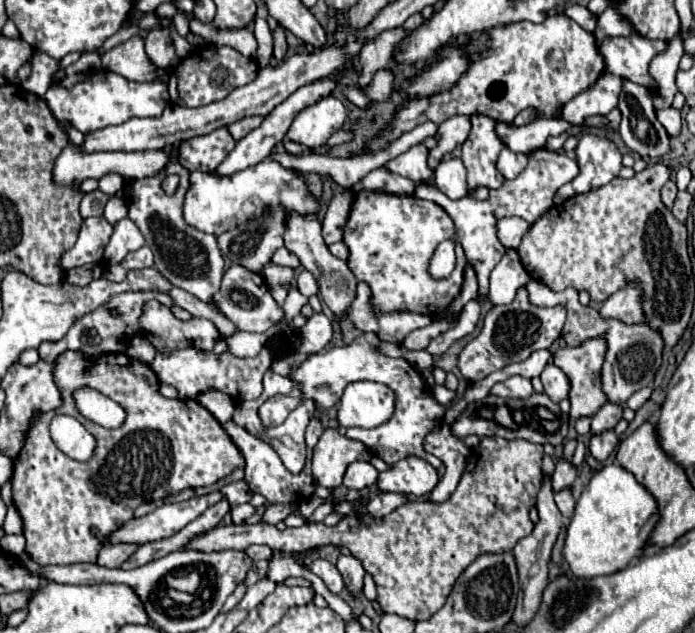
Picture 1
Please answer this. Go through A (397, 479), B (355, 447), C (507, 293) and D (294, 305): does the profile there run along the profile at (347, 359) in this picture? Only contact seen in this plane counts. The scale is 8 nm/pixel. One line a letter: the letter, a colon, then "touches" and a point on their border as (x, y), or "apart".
A: touches (417, 457)
B: touches (358, 440)
C: apart
D: apart

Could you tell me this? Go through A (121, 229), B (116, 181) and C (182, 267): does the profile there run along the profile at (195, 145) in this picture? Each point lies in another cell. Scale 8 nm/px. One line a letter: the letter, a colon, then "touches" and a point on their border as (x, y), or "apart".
A: apart
B: apart
C: touches (183, 166)

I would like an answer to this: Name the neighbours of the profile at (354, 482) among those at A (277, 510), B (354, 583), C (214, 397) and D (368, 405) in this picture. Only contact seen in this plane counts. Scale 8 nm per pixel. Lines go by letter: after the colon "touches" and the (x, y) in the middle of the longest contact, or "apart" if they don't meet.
A: apart
B: apart
C: apart
D: apart

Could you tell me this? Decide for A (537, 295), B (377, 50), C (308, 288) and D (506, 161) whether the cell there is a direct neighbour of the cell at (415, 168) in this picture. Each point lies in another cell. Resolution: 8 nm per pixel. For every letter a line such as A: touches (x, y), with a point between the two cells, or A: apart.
A: apart
B: apart
C: apart
D: apart

